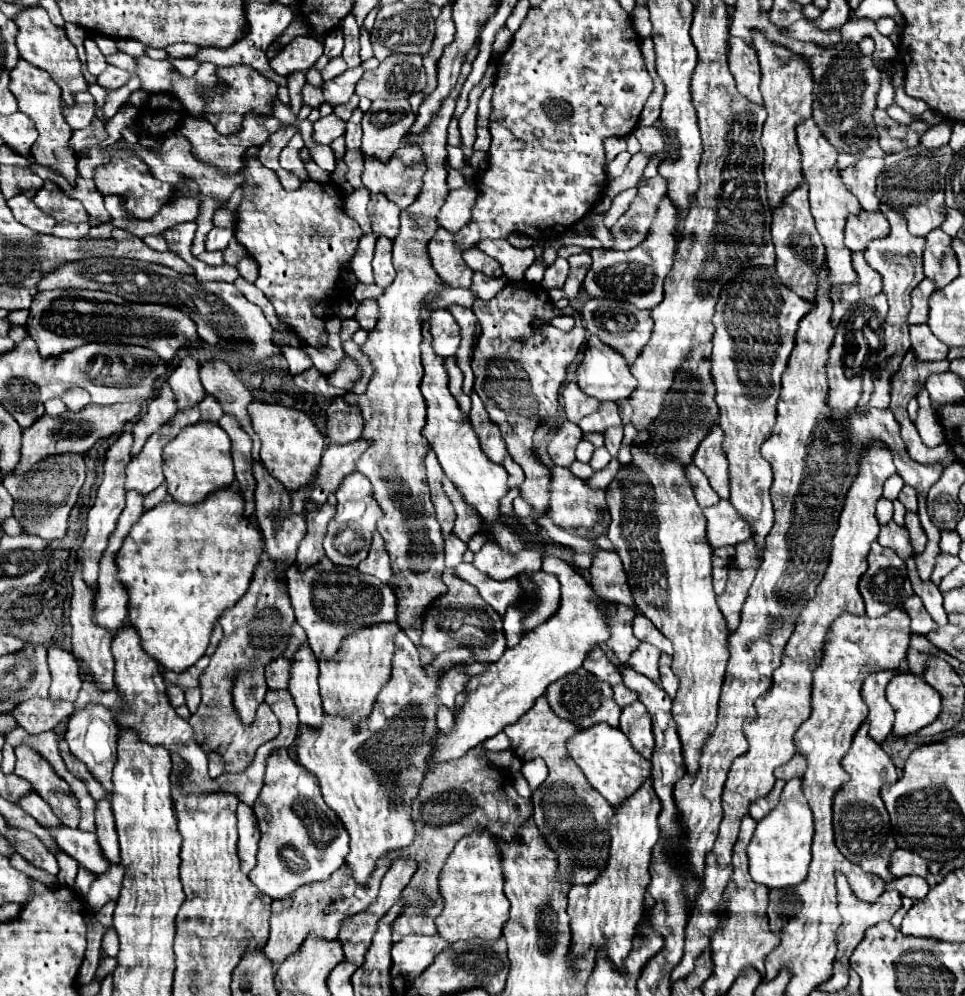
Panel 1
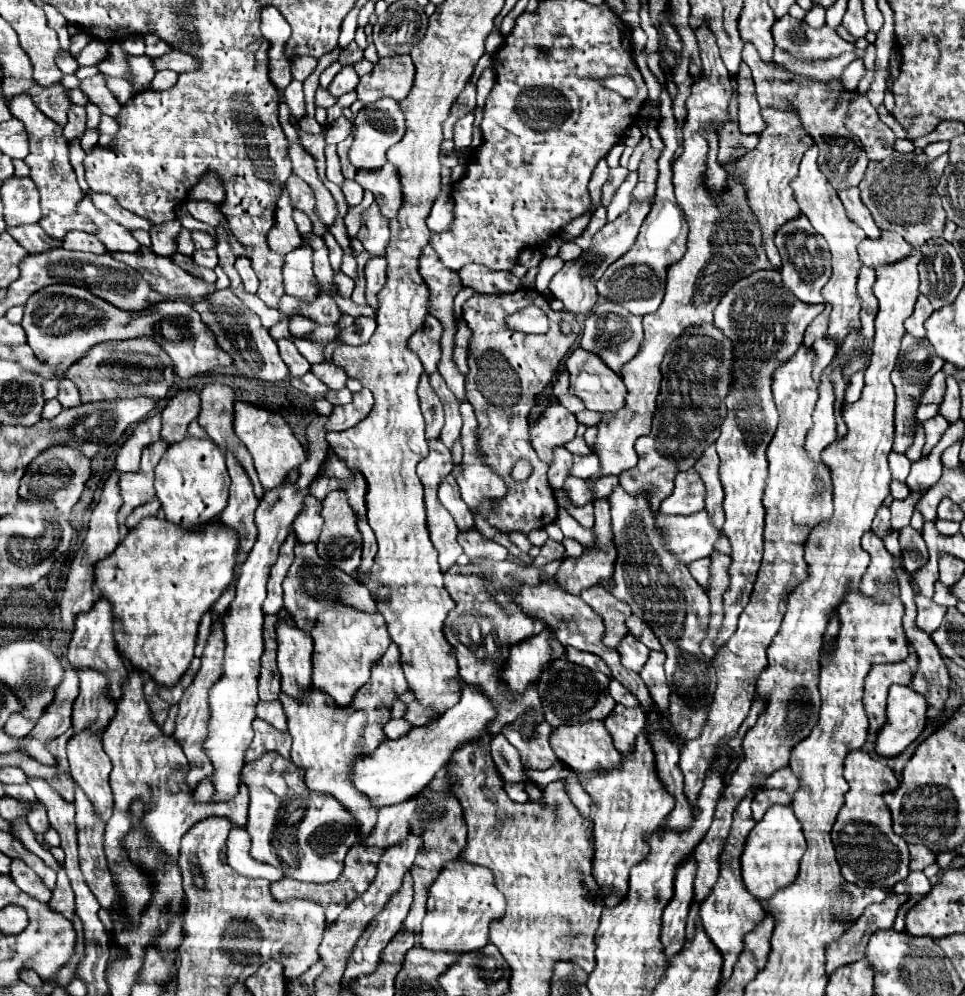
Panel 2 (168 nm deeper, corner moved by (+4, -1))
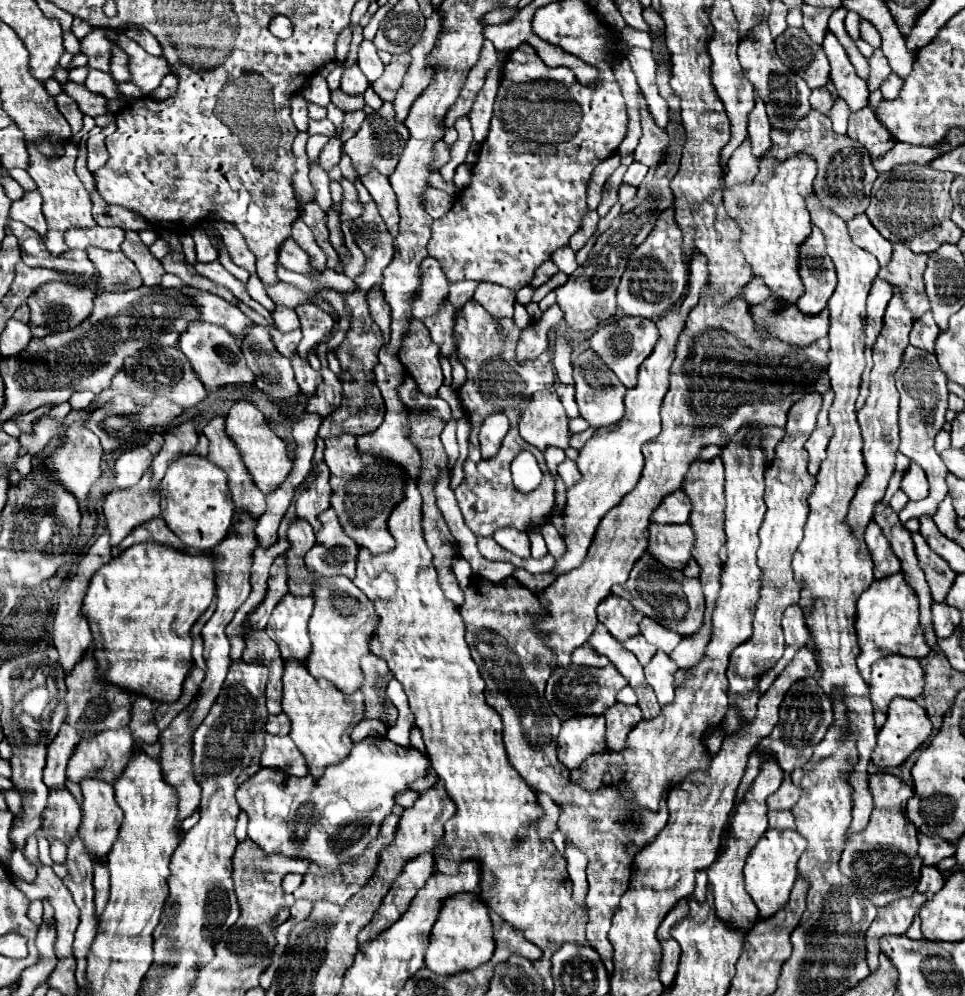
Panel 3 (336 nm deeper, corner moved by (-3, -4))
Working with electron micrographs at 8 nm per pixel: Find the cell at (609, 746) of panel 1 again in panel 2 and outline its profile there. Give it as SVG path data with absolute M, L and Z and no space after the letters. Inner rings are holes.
M587 721L577 725L561 725L553 729L551 733L551 749L563 761L567 767L571 767L575 773L587 773L597 769L615 769L621 761L621 753L617 753L613 739L609 737L603 721Z

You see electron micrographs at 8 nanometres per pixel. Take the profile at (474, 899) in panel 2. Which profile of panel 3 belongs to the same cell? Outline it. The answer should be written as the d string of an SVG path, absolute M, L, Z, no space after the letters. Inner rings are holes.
M460 892L456 896L448 896L448 900L440 904L440 916L430 932L430 944L424 956L426 966L434 974L450 976L478 968L480 964L492 958L492 952L494 952L492 920L488 914L488 906L482 902L482 898L472 892Z

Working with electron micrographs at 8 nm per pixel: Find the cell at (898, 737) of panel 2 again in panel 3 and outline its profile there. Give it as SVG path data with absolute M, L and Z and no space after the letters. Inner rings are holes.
M898 696L896 700L892 700L890 710L888 710L888 720L884 724L884 728L880 728L878 732L878 744L874 748L872 754L872 762L880 768L894 768L900 766L932 732L932 722L924 710L924 706L918 700L908 700Z

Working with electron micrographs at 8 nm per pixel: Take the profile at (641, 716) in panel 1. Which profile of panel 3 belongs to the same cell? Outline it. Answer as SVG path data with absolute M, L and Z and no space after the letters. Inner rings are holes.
M616 704L604 712L606 716L606 728L608 728L608 748L622 752L626 746L628 732L642 720L642 712L638 706L626 706L626 704Z

